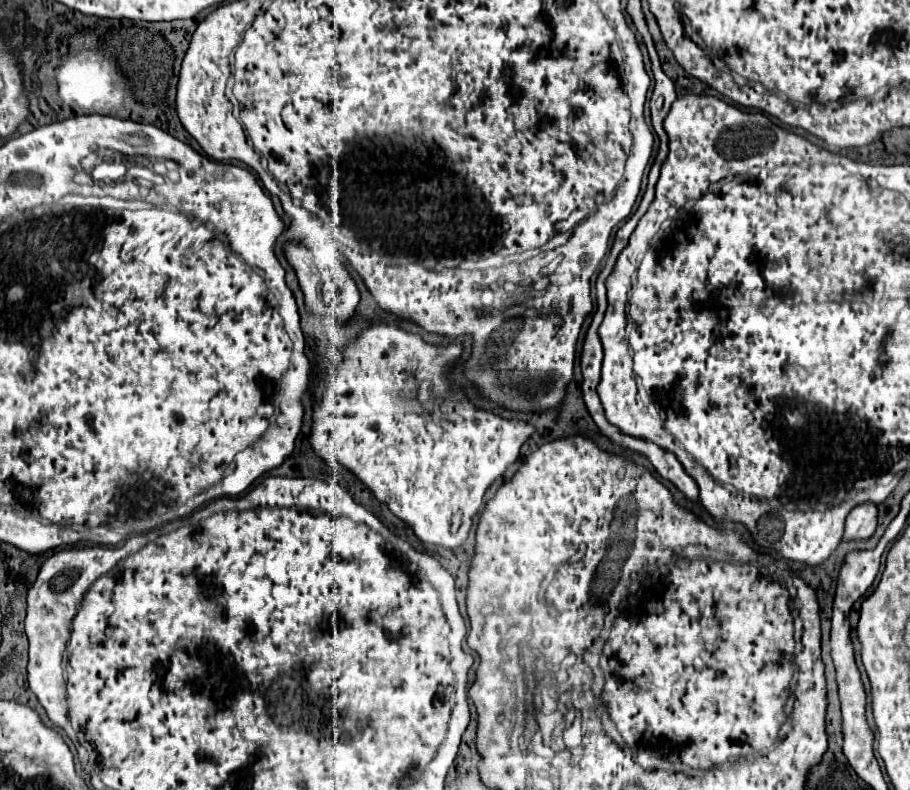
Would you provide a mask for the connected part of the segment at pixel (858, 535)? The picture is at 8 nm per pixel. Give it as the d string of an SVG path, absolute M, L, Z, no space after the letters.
M873 503L857 505L845 519L845 541L863 541L875 533L877 507Z

